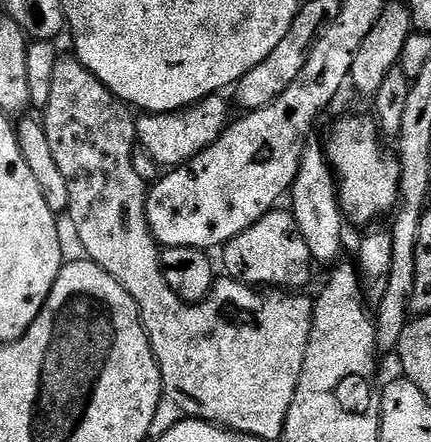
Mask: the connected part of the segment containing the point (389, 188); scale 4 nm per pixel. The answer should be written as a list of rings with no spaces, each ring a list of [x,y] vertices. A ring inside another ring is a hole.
[[[350,115],[342,119],[330,131],[330,140],[325,140],[324,150],[326,158],[330,160],[332,174],[336,180],[337,190],[340,192],[340,206],[345,222],[355,223],[356,226],[366,229],[381,215],[389,216],[395,210],[398,197],[398,160],[382,152],[383,136],[380,134],[377,123],[373,118],[362,115]]]

